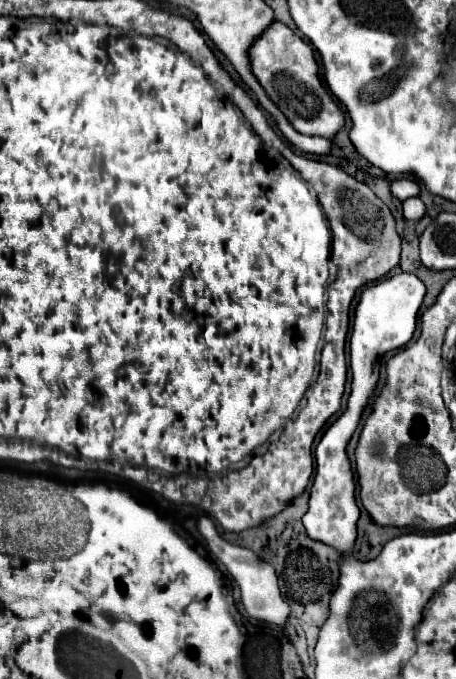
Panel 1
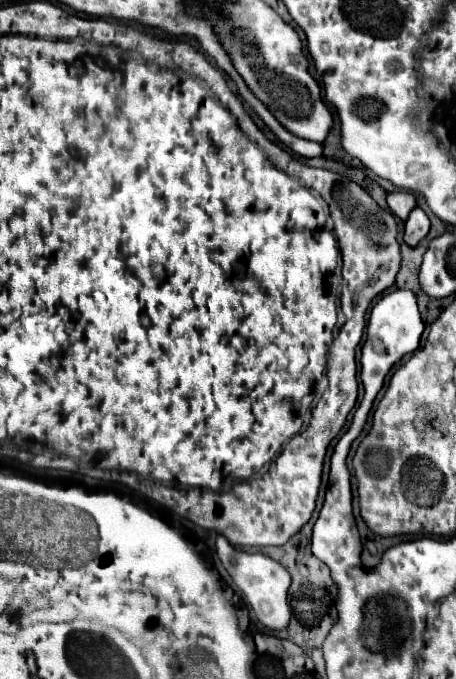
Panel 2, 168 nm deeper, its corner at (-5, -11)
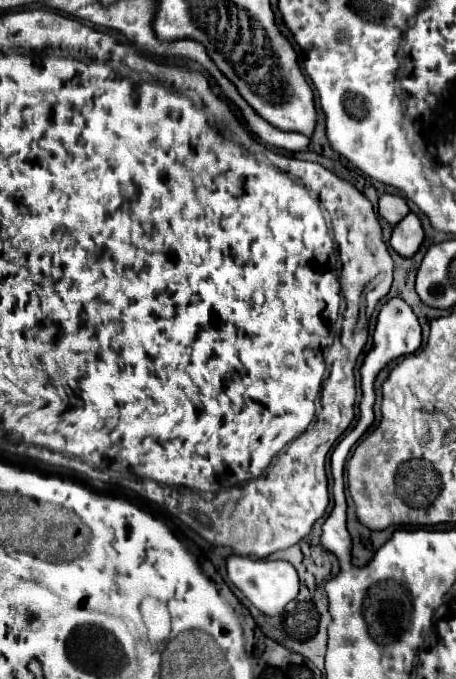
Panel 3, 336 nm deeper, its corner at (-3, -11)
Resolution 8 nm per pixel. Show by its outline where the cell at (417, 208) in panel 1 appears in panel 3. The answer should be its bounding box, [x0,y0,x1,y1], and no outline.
[390,213,424,257]

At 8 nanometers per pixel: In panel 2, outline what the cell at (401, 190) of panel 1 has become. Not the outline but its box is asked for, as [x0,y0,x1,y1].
[388,191,416,221]

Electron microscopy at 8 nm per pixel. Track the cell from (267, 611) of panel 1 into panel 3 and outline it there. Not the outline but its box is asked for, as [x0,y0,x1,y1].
[228,557,300,615]

